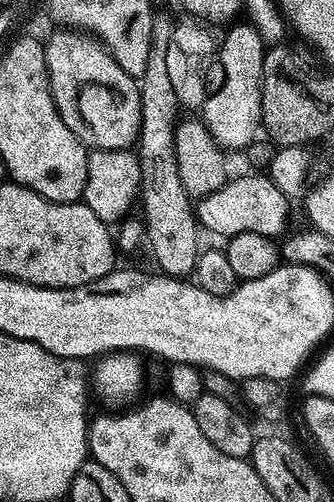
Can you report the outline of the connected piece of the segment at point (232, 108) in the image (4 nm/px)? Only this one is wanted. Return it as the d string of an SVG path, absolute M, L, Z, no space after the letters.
M236 25L229 27L231 29L219 45L219 61L221 59L223 67L221 86L208 94L199 110L200 120L204 121L210 136L227 151L247 146L257 133L259 135L262 126L260 101L265 44L252 25Z

